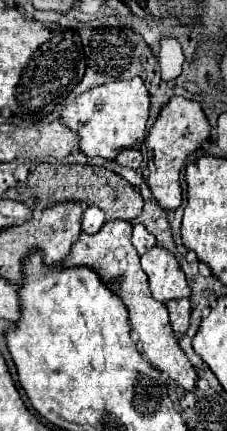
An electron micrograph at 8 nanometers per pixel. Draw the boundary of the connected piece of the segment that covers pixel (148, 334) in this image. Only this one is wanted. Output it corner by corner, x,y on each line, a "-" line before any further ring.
106,221
104,227
96,235
86,235
86,233
80,235
80,239
76,241
76,247
72,247
70,255
66,257
66,265
68,267
76,267
76,265
92,267
100,275
104,285
112,293
116,293
128,307
130,325
138,333
144,359
148,359
150,365
156,367
158,371
164,371
166,375
170,375
172,381
178,381
180,387
184,387
186,391
192,391
196,387
196,371
192,363
188,361
188,357
184,355
184,351
180,349
178,339
174,337
166,305
152,299
150,295
148,279
140,267
140,257
130,241
130,235
132,235
132,223

